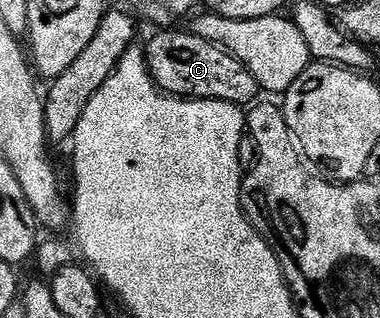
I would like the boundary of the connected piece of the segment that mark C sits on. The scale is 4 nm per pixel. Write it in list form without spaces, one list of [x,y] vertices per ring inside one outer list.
[[[160,30],[145,43],[147,67],[160,91],[184,99],[216,99],[236,105],[251,105],[260,98],[261,89],[253,73],[241,61],[217,45],[192,35],[190,30],[179,30]]]

